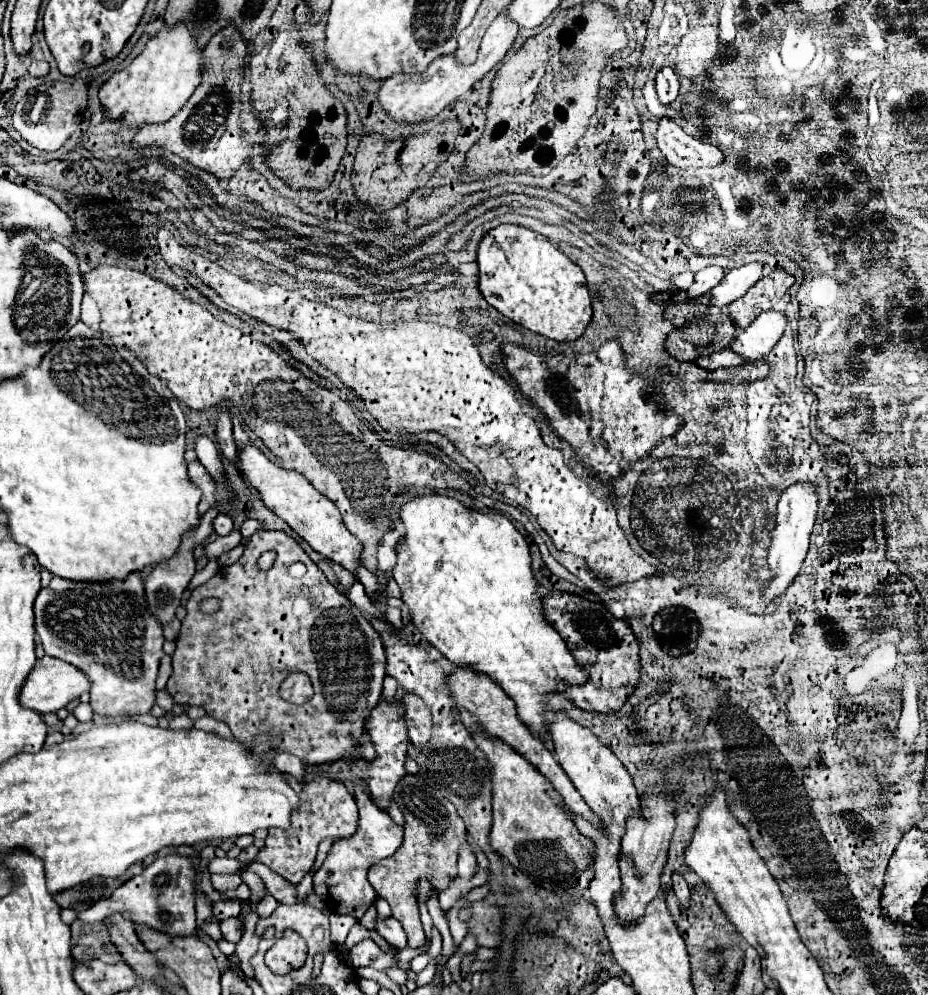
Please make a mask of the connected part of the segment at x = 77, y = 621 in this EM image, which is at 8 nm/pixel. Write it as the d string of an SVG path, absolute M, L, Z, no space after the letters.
M140 572L128 576L122 582L110 580L104 584L68 582L52 578L50 586L40 590L34 604L34 614L36 614L36 632L42 640L46 654L80 668L92 682L90 688L92 708L112 708L110 716L136 716L136 714L148 714L152 710L156 698L158 664L160 658L164 656L162 652L164 636L162 626L148 612Z

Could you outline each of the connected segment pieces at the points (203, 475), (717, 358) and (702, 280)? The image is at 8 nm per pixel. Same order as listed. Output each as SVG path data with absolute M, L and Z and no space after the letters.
M192 462L188 464L188 476L190 480L202 490L202 500L212 508L216 506L214 500L214 492L216 492L216 482L210 478L210 474L206 472L206 468L200 462Z
M730 348L726 350L720 350L712 356L704 356L700 360L694 360L696 366L700 368L710 368L710 370L718 370L718 368L736 368L740 364L744 364L744 360L740 360L740 356L736 356L736 352L732 352Z
M708 266L708 268L700 270L694 276L694 284L688 288L688 296L698 298L698 296L710 292L716 284L720 284L722 278L724 278L724 270L720 266Z

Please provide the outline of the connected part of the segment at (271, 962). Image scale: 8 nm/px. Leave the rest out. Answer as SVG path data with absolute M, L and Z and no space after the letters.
M286 930L284 936L272 946L272 952L266 952L266 966L276 974L288 974L288 972L298 970L300 966L304 966L306 956L308 956L308 946L300 938L300 934L296 934L294 930Z

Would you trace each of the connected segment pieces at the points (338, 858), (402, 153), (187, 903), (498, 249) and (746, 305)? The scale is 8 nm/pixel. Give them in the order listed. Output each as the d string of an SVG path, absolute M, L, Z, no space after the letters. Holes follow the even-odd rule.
M354 786L354 800L358 804L358 828L356 834L344 840L336 840L322 868L314 874L314 890L324 900L326 908L334 914L350 914L354 918L362 918L366 910L374 904L376 892L368 882L368 868L382 858L392 856L404 838L404 828L398 826L386 810L378 808L372 800L370 792L362 786Z
M448 120L448 122L442 122L440 126L432 128L428 134L416 136L416 138L384 140L382 136L362 136L358 152L356 152L354 172L352 172L352 186L354 186L356 198L364 206L372 208L374 212L392 210L394 206L404 202L414 190L422 188L432 178L436 168L454 150L454 138L458 136L458 130L460 130L460 124L456 120ZM386 164L398 164L398 168L400 168L400 174L392 182L382 182L372 176L374 170L378 170L380 166L386 166Z
M168 854L168 856L156 858L154 864L144 868L142 874L122 884L110 898L95 902L84 912L80 912L78 918L83 922L96 922L103 921L114 912L120 912L120 914L130 914L130 920L134 924L164 932L168 936L190 936L196 930L194 878L196 878L196 870L188 856Z
M512 224L490 230L478 248L478 268L478 288L486 302L528 330L550 340L572 342L590 324L592 300L584 272L542 234Z
M778 270L766 278L760 278L754 284L754 288L750 288L740 300L728 306L732 322L738 328L750 326L756 320L756 316L770 310L788 292L792 284L794 284L794 278L786 270Z

